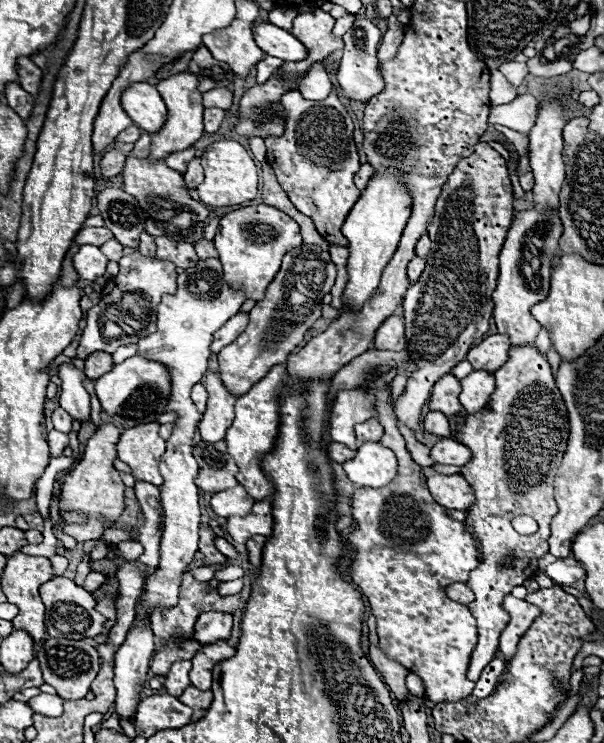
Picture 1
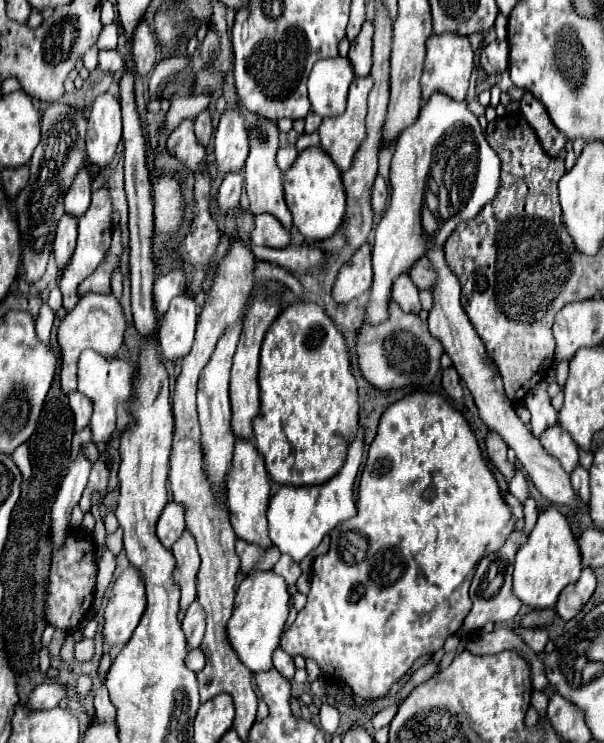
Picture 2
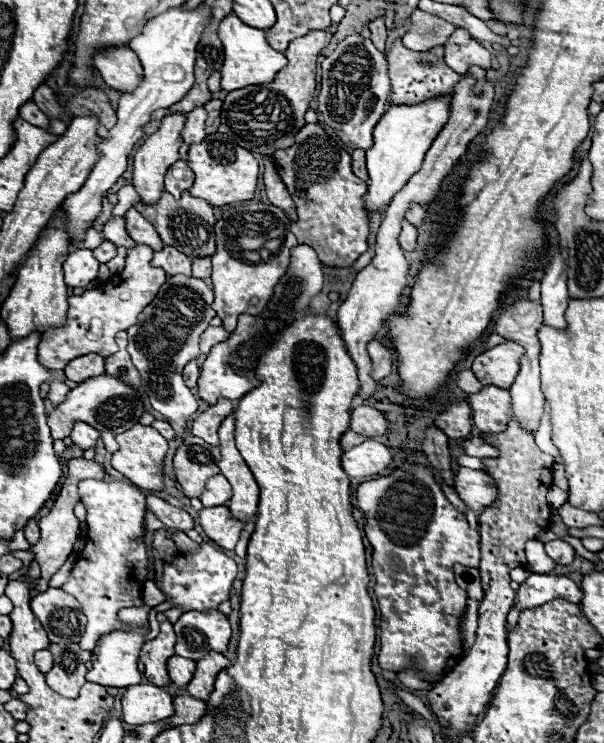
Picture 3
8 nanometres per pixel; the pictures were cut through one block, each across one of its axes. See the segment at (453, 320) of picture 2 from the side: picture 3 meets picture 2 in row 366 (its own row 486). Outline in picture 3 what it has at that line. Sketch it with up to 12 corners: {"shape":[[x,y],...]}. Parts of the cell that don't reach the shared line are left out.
{"shape":[[460,468],[454,490],[470,510],[498,498],[484,470]]}

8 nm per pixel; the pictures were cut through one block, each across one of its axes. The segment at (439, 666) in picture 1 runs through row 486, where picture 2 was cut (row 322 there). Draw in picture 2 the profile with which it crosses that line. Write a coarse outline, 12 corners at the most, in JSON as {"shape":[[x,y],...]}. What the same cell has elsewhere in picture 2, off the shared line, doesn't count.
{"shape":[[394,300],[356,336],[378,390],[430,384],[444,354],[418,314]]}

